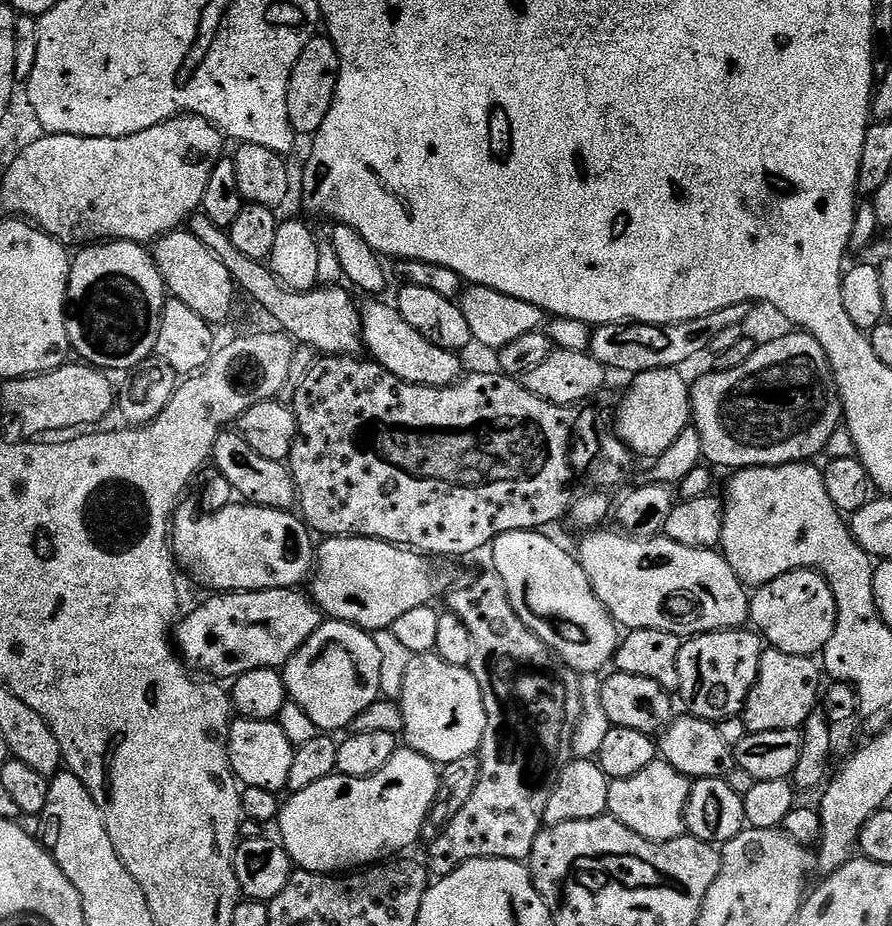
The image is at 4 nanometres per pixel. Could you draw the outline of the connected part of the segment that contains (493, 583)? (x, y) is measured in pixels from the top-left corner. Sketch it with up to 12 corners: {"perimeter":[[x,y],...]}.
{"perimeter":[[495,571],[453,587],[486,730],[466,806],[427,845],[448,876],[527,861],[582,710],[581,673]]}

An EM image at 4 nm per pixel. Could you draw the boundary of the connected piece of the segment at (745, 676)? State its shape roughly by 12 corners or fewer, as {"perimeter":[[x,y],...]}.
{"perimeter":[[731,628],[685,639],[678,695],[719,722],[741,715],[761,637]]}

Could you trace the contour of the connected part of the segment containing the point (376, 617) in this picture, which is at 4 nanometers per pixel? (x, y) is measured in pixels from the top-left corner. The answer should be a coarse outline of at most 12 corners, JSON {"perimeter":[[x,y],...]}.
{"perimeter":[[369,536],[315,549],[311,599],[373,634],[449,591],[439,563]]}

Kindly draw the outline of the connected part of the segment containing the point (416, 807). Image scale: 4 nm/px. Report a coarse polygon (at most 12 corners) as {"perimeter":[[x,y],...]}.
{"perimeter":[[407,746],[283,801],[279,843],[344,874],[421,839],[438,794]]}

